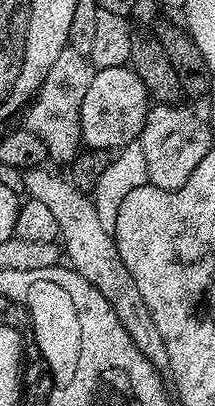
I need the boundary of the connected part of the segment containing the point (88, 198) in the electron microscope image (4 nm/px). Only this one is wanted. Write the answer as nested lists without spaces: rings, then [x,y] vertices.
[[[42,166],[22,172],[22,190],[27,190],[26,194],[30,198],[42,201],[53,212],[65,244],[65,259],[71,270],[85,277],[85,281],[89,281],[89,285],[93,285],[97,293],[101,293],[101,297],[109,301],[109,305],[117,313],[117,321],[125,325],[125,333],[133,337],[133,345],[137,345],[137,349],[145,353],[148,361],[161,373],[170,372],[169,353],[165,350],[165,341],[153,321],[153,313],[149,313],[149,305],[145,305],[141,292],[137,290],[133,273],[129,273],[129,269],[125,269],[125,261],[121,261],[114,234],[107,231],[105,225],[101,225],[101,217],[97,217],[92,196],[77,190],[66,174],[58,175],[55,171],[47,170],[46,166]]]

